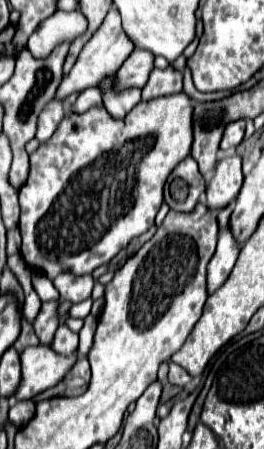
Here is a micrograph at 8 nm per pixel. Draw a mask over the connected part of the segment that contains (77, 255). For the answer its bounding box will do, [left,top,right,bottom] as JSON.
[19,92,193,280]

